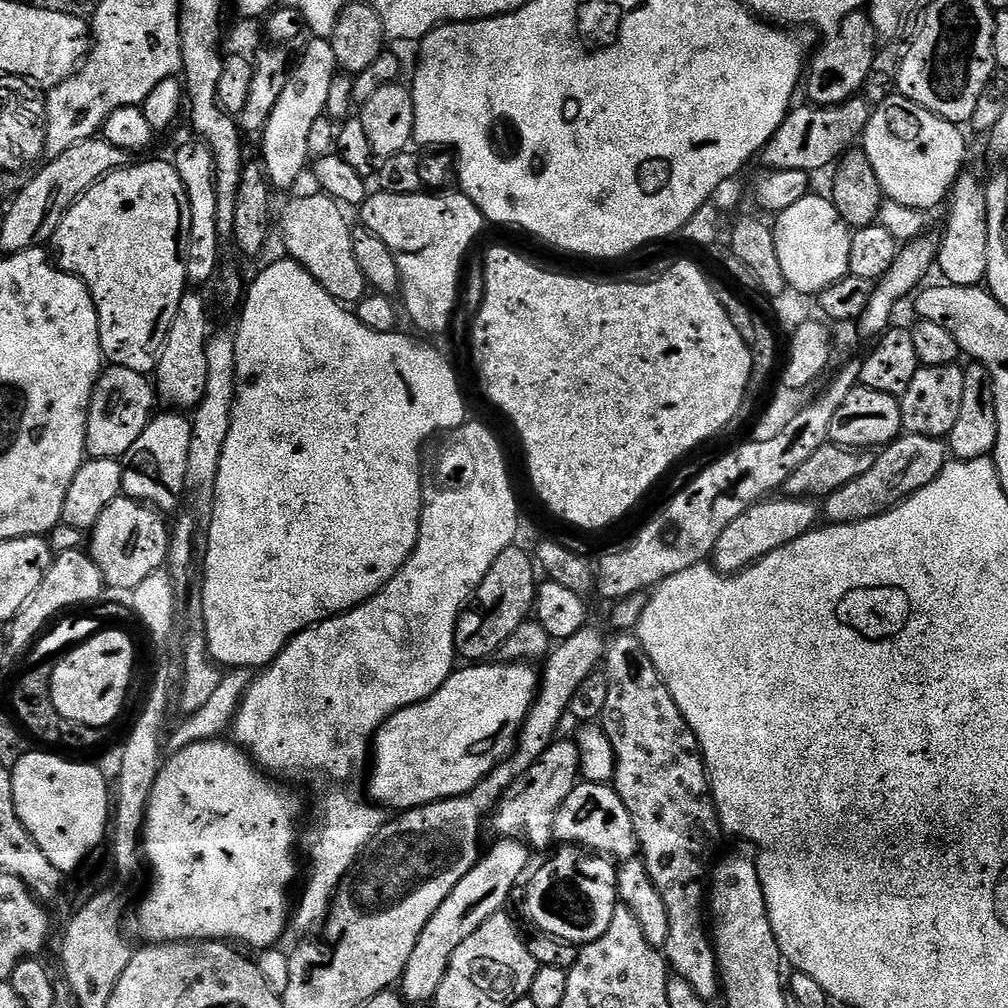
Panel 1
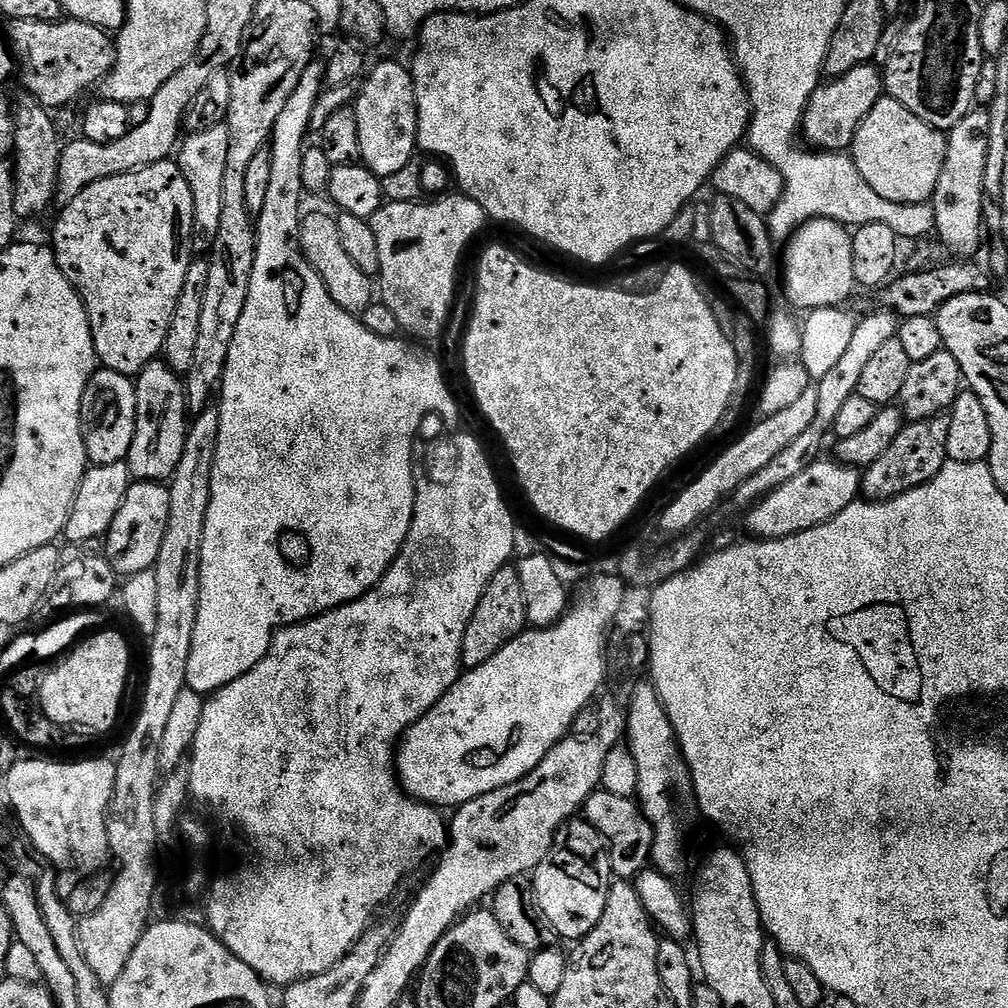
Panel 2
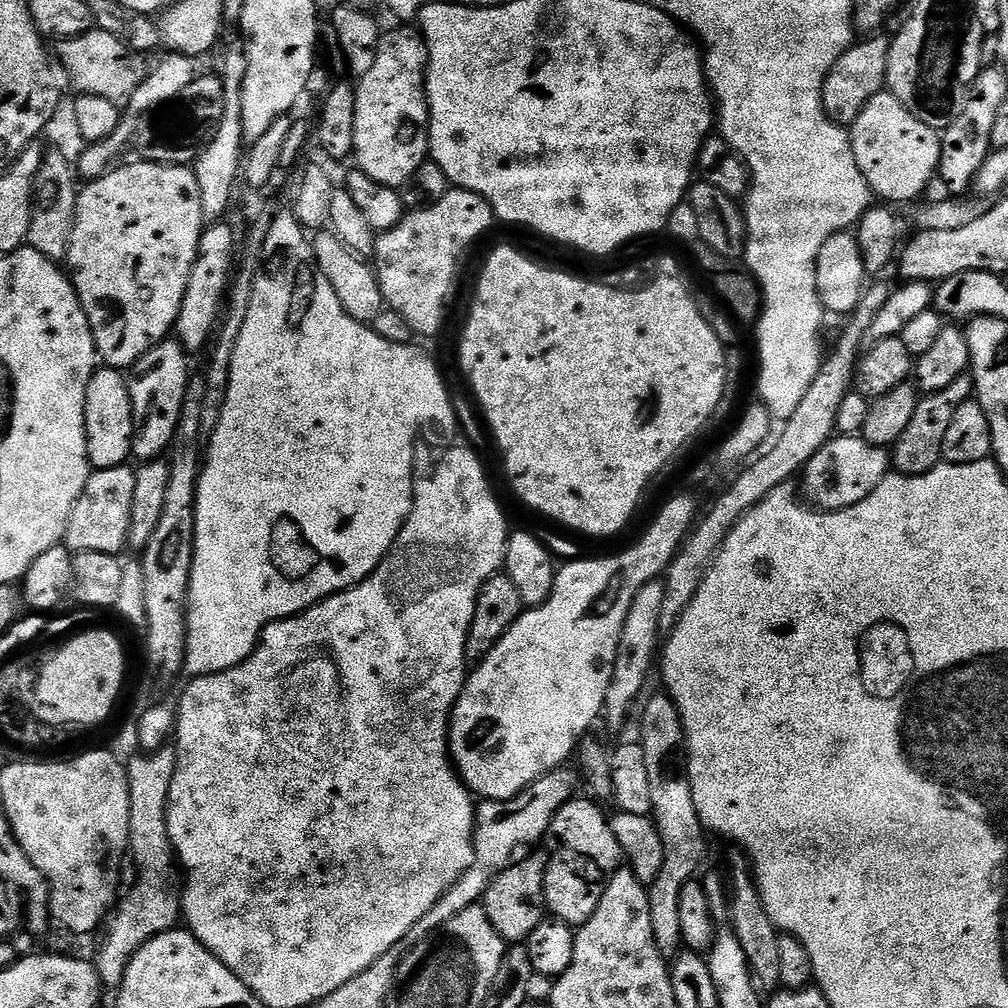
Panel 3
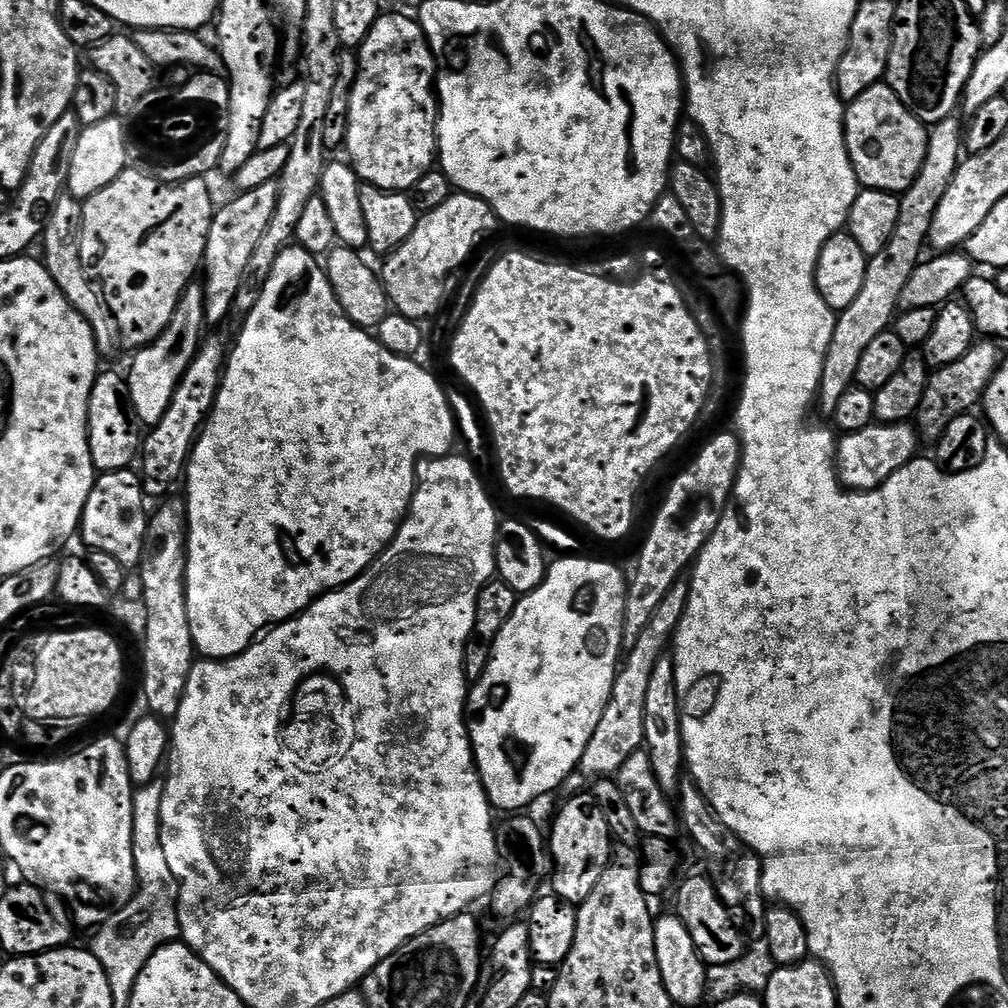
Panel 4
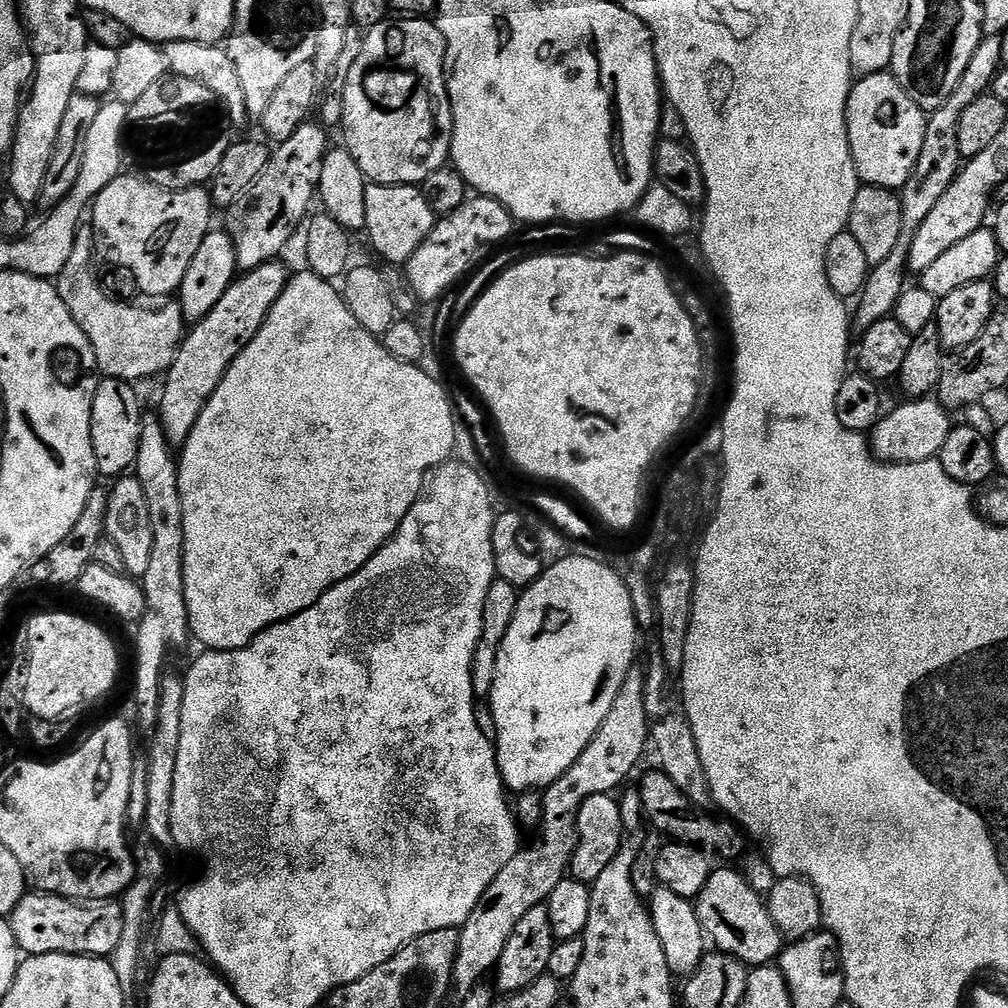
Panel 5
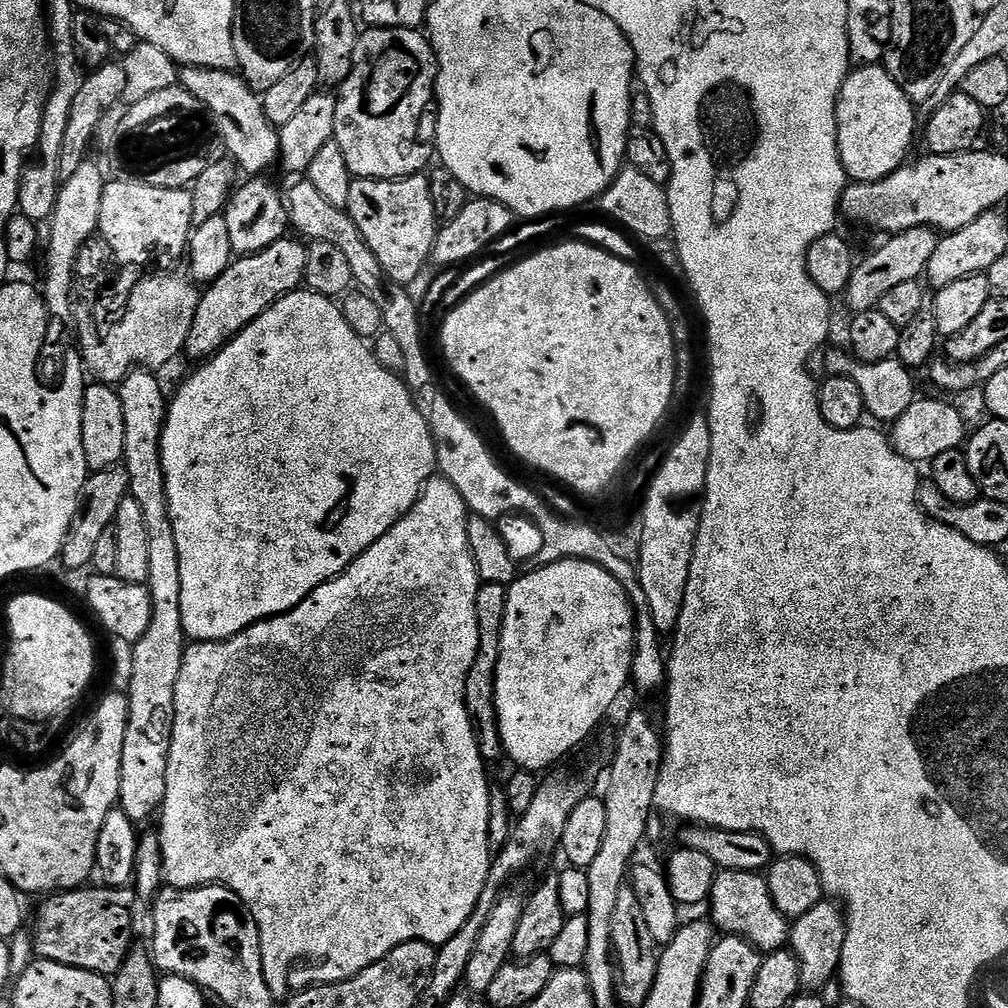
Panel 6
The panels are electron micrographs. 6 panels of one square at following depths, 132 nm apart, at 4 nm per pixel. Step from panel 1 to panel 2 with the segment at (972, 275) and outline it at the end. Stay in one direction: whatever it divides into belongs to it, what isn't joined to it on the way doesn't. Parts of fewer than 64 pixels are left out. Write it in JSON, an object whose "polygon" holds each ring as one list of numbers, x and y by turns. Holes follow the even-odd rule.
{"polygon":[[987,110,966,113,962,122,947,129,948,145,942,174,930,206,934,210,935,235,953,252,956,258,972,258,986,236,982,212,983,183,985,181,986,152,989,149,990,114]]}

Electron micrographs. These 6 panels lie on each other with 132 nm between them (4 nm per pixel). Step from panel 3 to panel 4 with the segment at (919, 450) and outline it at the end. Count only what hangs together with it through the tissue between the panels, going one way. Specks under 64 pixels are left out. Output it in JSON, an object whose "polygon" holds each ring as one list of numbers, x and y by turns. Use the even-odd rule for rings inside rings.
{"polygon":[[981,339,973,344,969,352,962,354,958,362,950,362,950,366,942,366,929,375,926,394,922,394,922,406,918,406,914,417,914,427,921,441,940,440,942,434,946,434,946,426,950,426,954,418,969,415,975,409,972,407,983,401,984,392,1002,363,998,345,995,339]]}

